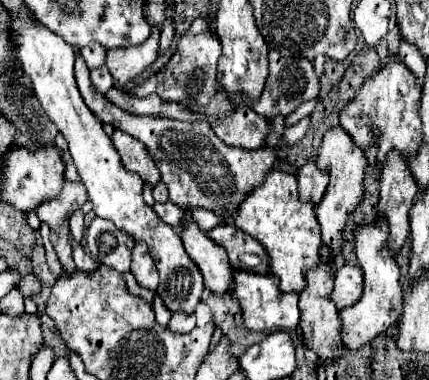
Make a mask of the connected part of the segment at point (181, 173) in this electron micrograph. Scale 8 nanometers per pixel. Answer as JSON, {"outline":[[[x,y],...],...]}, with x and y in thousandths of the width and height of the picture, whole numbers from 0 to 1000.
{"outline":[[[177,145],[172,192],[182,234],[214,297],[224,297],[224,308],[233,308],[238,324],[261,324],[266,334],[308,355],[317,371],[336,376],[364,439],[373,445],[378,476],[387,482],[396,508],[396,529],[420,539],[424,550],[434,550],[438,539],[503,550],[513,561],[531,550],[531,566],[545,566],[559,539],[559,524],[569,524],[597,487],[611,482],[611,466],[634,445],[643,424],[643,387],[620,382],[597,397],[536,387],[522,371],[513,371],[490,339],[490,329],[480,329],[476,318],[429,324],[382,308],[298,303],[294,292],[270,282],[247,250],[224,239],[224,229],[210,213],[210,182],[200,176],[191,145]]]}

